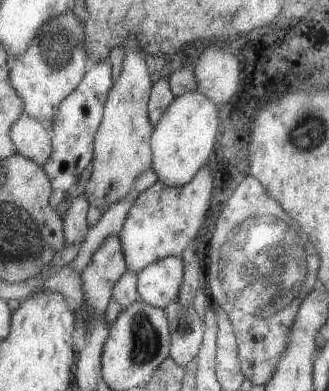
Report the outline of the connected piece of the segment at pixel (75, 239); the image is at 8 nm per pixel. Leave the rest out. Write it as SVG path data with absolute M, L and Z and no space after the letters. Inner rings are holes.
M84 193L75 198L69 209L64 212L66 246L81 246L86 239L90 231L90 226L87 224L89 206L92 204Z

